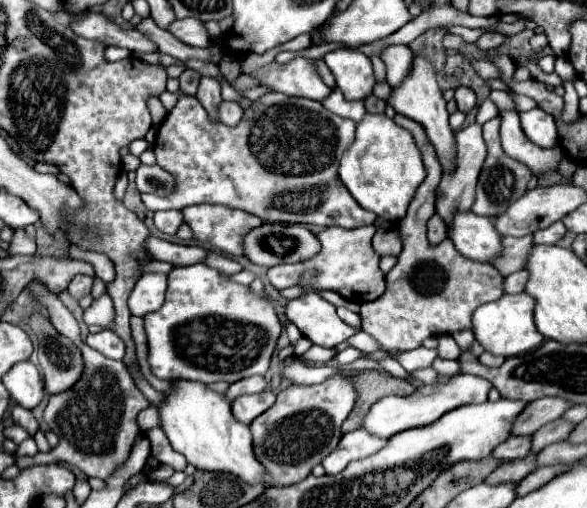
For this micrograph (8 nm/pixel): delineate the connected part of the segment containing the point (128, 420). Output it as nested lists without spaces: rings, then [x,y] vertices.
[[[37,281],[29,283],[27,289],[31,297],[49,311],[49,317],[55,329],[61,335],[69,337],[73,343],[77,343],[85,357],[85,371],[83,371],[81,381],[73,389],[61,395],[51,395],[49,405],[43,413],[43,419],[47,421],[51,431],[59,435],[59,445],[51,449],[49,453],[37,453],[33,457],[27,457],[27,461],[31,465],[67,461],[79,467],[87,477],[107,479],[115,469],[119,469],[129,459],[135,439],[141,435],[139,425],[137,425],[137,415],[139,411],[149,407],[149,401],[137,389],[135,381],[131,379],[129,371],[125,369],[121,361],[107,359],[95,349],[89,349],[81,341],[75,317],[69,313],[69,309],[61,303],[61,299],[55,293],[51,293],[43,283],[37,283]]]

